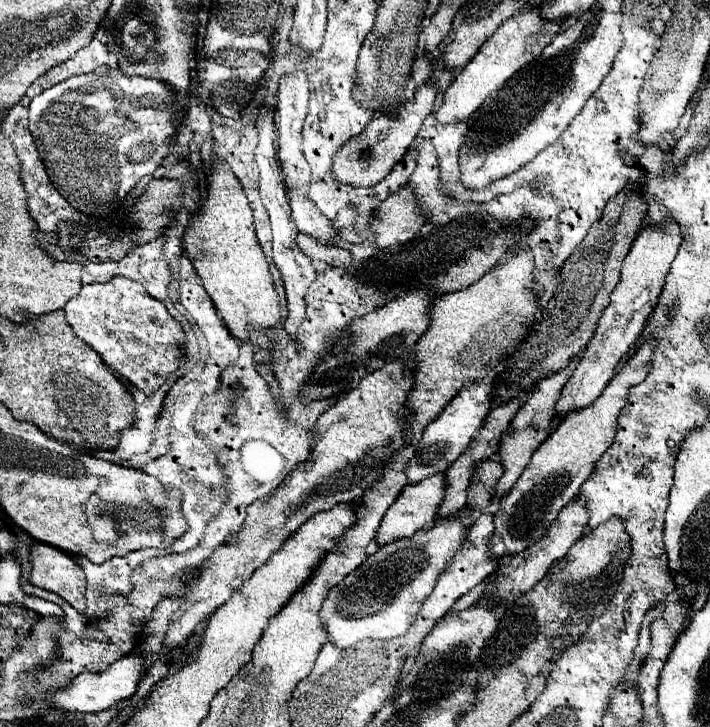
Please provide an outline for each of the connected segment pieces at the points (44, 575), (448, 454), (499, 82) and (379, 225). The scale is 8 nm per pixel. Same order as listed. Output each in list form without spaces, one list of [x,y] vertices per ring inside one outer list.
[[[35,544],[31,550],[33,576],[31,582],[59,594],[77,612],[85,610],[85,574],[77,568],[75,560],[49,544]]]
[[[469,384],[447,404],[447,408],[435,420],[431,420],[431,424],[425,426],[417,452],[405,468],[405,476],[407,476],[409,484],[417,484],[423,478],[443,474],[449,468],[449,464],[453,464],[453,460],[457,460],[457,456],[467,448],[469,440],[481,428],[481,424],[487,416],[489,404],[491,404],[491,392],[493,392],[493,386]]]
[[[535,8],[505,20],[501,28],[479,48],[479,52],[469,60],[469,64],[455,76],[451,86],[445,90],[443,104],[439,112],[435,112],[437,122],[447,126],[469,120],[483,106],[483,102],[493,92],[497,92],[517,70],[533,62],[557,32],[559,32],[557,24],[549,24],[549,26],[541,24],[541,18]]]
[[[399,190],[387,200],[379,202],[379,206],[373,210],[373,220],[369,222],[375,236],[373,244],[379,250],[413,240],[421,226],[423,218],[415,214],[413,196],[405,190]]]

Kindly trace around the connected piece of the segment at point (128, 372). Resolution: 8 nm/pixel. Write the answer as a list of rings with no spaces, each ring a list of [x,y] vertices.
[[[113,278],[103,284],[87,284],[63,310],[73,332],[123,380],[135,384],[145,394],[153,394],[165,378],[181,366],[179,344],[185,340],[185,334],[179,322],[173,320],[159,300],[151,298],[145,288],[133,280]]]

